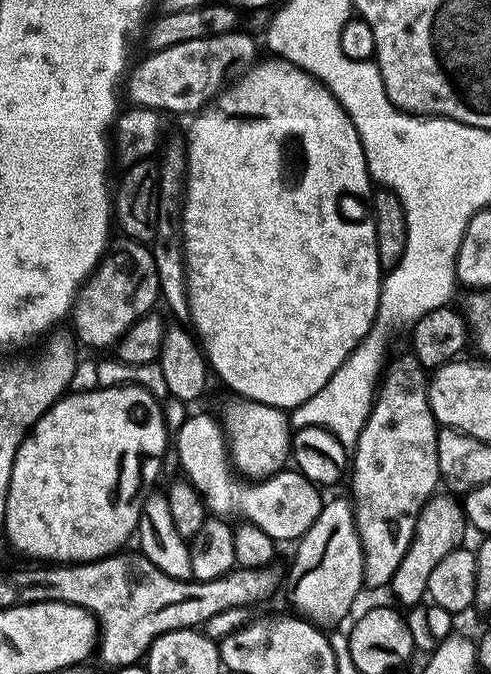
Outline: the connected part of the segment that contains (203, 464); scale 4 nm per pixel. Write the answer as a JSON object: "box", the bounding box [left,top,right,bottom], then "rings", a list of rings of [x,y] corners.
{"box":[174,416,325,542],"rings":[[[192,416],[177,432],[174,432],[174,448],[176,444],[176,452],[180,455],[180,462],[187,472],[185,475],[195,485],[196,491],[200,493],[203,503],[213,513],[228,514],[224,512],[233,512],[234,515],[240,516],[236,518],[243,518],[249,523],[258,525],[262,530],[266,530],[266,534],[273,542],[280,542],[280,540],[291,540],[292,542],[304,536],[314,526],[315,520],[325,506],[325,497],[320,497],[320,493],[322,493],[321,489],[297,470],[291,470],[291,472],[288,472],[289,470],[281,470],[275,476],[255,483],[258,485],[254,488],[246,488],[234,484],[228,478],[230,468],[226,463],[226,444],[221,439],[221,436],[221,425],[217,421],[215,424],[208,416]]]}

